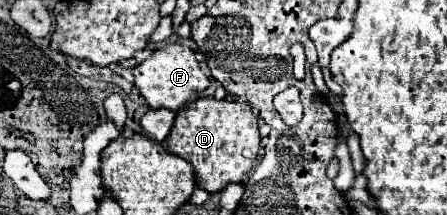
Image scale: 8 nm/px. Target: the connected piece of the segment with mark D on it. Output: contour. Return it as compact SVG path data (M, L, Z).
M200 97L176 115L168 135L168 151L192 163L196 185L208 193L218 193L230 183L246 183L260 151L258 121L248 103Z

